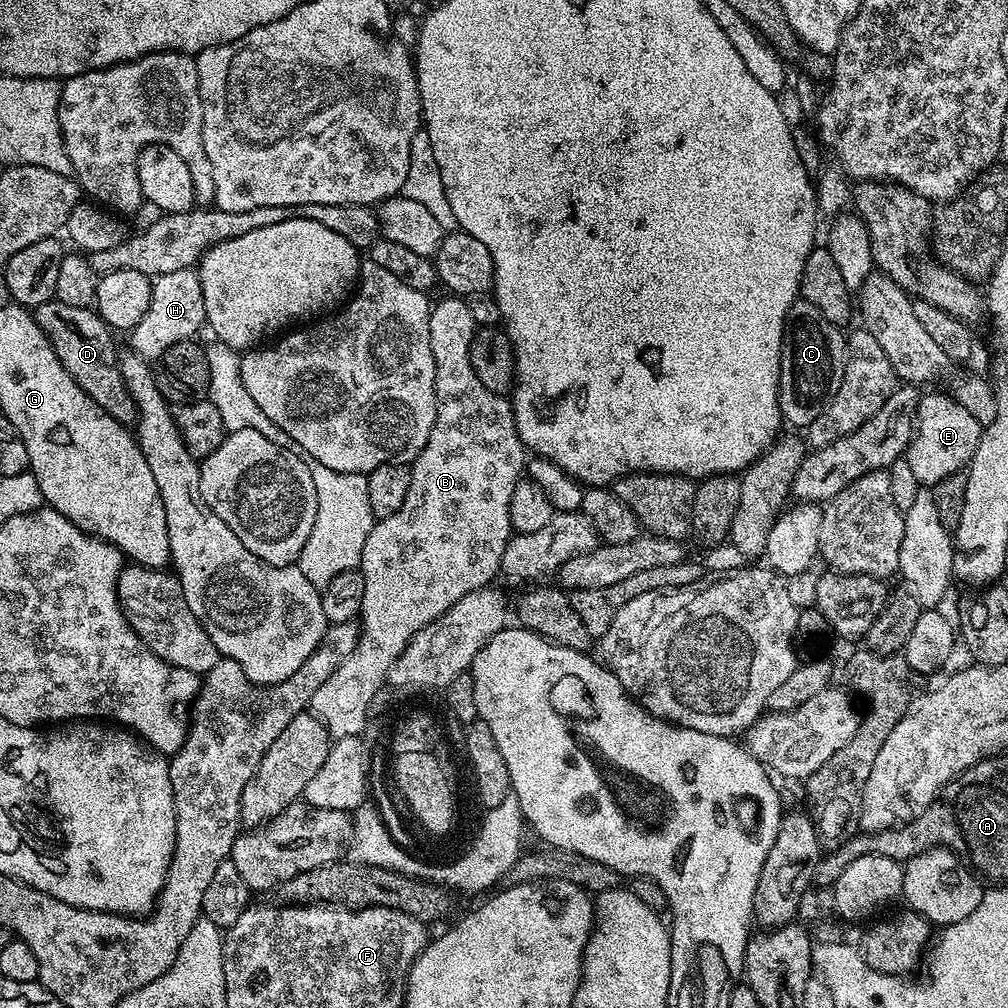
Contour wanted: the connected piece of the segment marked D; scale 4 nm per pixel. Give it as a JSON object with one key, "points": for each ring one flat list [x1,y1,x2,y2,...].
{"points":[[53,298,37,306,32,313,36,324,47,334,52,349,55,350,55,356,62,362,63,369,74,378,74,382,94,398,109,416,122,425,133,425,138,418,136,406,121,376,113,333,95,309,69,306]]}

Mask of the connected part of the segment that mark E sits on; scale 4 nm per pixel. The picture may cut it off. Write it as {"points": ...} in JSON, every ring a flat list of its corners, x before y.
{"points":[[932,392,921,395,916,411,916,430,908,443,906,458,921,486,935,486,942,478,967,469,978,450,982,425,956,401,955,395]]}

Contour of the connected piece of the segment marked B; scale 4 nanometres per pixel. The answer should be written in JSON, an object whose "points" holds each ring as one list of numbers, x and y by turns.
{"points":[[451,294,445,295,445,297,445,300,440,300,437,304,435,301,430,308,430,350,434,356,434,370,436,371,434,426,430,430,430,438,426,442,426,446,422,446,422,450,410,465,412,473,410,474,410,490,406,490,406,502,402,502,400,509,396,513,390,514,390,518,376,520,366,538,366,546,362,546,362,558,358,570,365,579,365,593,362,594,358,615,360,637,356,639,354,650,350,650,346,662,342,662,342,666,338,666,338,670,334,670,334,674,330,674,330,678,326,678,326,682,322,682,322,686,318,686,318,690,314,690,314,698,310,705,311,716,325,727,333,741,341,740,344,736,360,736,363,733,363,728,368,724,368,700,374,699,379,694,380,687,385,687,389,668,392,668,396,659,402,654,402,650,406,650,412,636,418,634,418,630,422,630,442,614,446,614,446,610,450,610,450,606,454,606,454,602,458,602,458,598,466,598,466,594,470,594,474,590,489,587,495,581,492,579,501,575,502,550,506,550,508,541,514,535,510,522,510,494,514,494,517,480,525,475,526,449,524,443,518,438,511,403,501,393,486,390,486,386,482,386,482,382,478,382,478,378,474,374,472,348,478,336,478,325,471,317,467,303]]}

